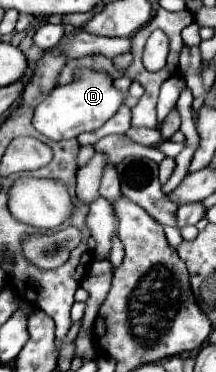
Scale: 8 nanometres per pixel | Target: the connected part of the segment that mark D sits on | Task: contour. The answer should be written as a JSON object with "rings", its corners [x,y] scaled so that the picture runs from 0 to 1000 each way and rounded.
{"rings":[[[366,188],[347,220],[264,231],[171,290],[153,306],[153,339],[245,382],[356,371],[375,355],[431,355],[468,344],[560,285],[569,247],[523,231],[523,215],[486,194],[440,188]]]}

